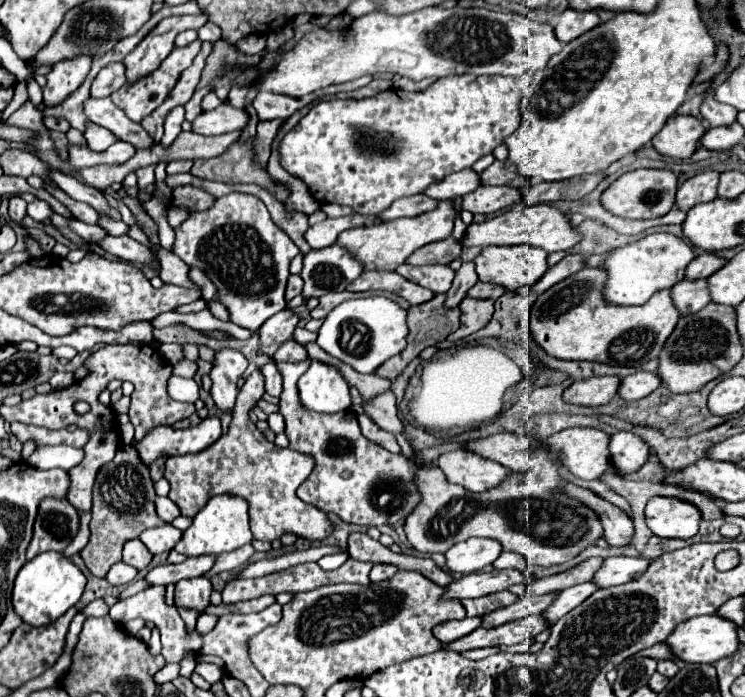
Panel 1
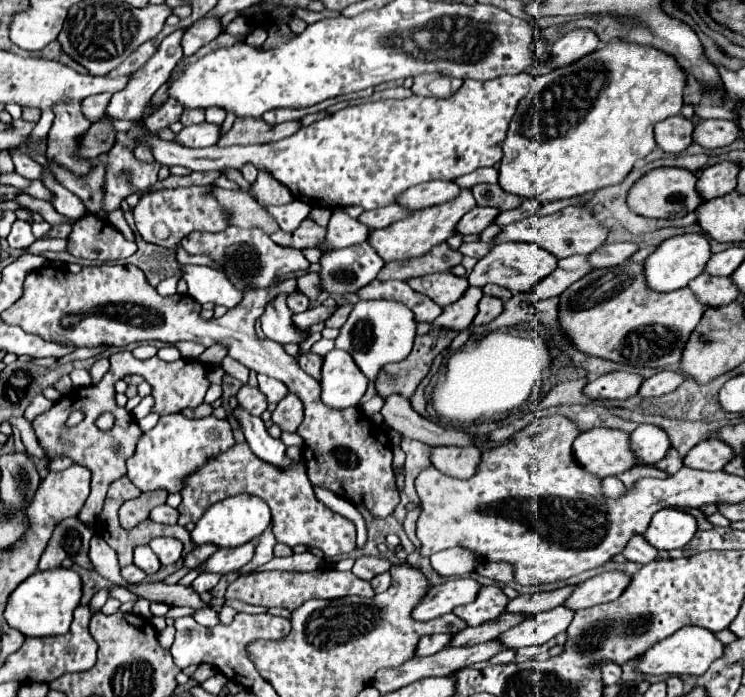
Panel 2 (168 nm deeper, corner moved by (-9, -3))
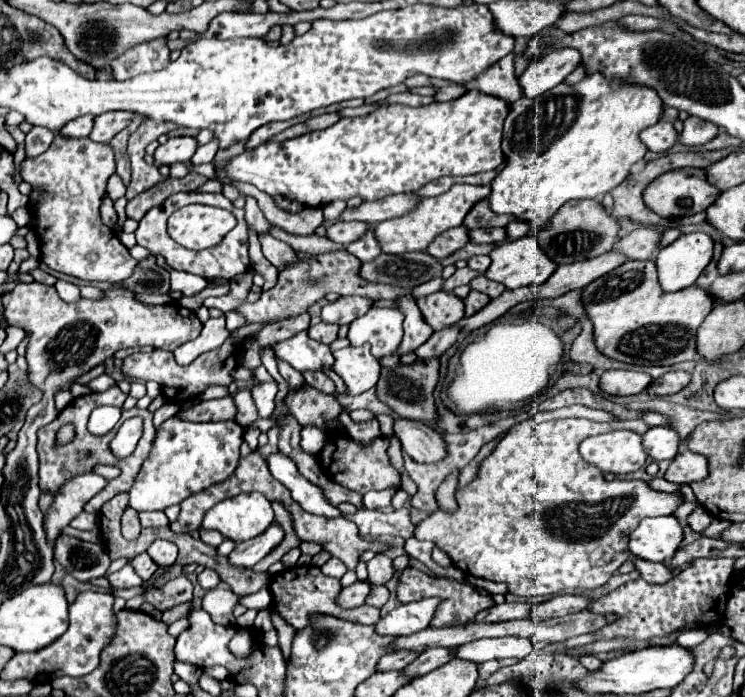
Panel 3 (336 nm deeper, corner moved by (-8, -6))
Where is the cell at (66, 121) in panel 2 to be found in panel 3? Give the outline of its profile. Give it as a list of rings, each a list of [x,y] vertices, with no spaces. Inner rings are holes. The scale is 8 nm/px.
[[[56,136],[52,146],[36,158],[26,158],[20,164],[22,182],[28,182],[34,190],[40,192],[40,200],[30,204],[30,212],[34,216],[34,232],[40,240],[40,262],[44,262],[50,270],[84,280],[84,282],[108,282],[122,284],[132,276],[138,260],[134,260],[128,248],[118,240],[118,236],[100,220],[100,204],[106,196],[106,182],[116,172],[114,150],[110,144],[94,144],[90,138],[82,140],[62,140]]]

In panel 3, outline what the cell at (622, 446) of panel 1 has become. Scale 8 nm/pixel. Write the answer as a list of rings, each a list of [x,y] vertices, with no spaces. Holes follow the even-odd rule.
[[[656,426],[644,434],[644,448],[656,460],[672,460],[678,454],[680,436],[670,426]]]

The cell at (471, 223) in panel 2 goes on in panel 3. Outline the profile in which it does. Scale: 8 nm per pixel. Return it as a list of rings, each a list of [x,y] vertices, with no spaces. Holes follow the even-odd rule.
[[[458,226],[458,228],[446,230],[446,232],[442,232],[440,236],[436,236],[436,238],[428,244],[426,252],[428,252],[430,256],[434,256],[436,260],[442,260],[442,258],[454,254],[456,250],[460,250],[460,248],[466,246],[466,244],[468,244],[468,232],[466,232],[466,228],[460,228],[460,226]]]

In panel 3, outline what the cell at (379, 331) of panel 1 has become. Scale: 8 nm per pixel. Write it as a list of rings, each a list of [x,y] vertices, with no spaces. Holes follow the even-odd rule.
[[[374,306],[350,324],[348,340],[352,346],[370,344],[374,356],[378,358],[396,354],[402,340],[402,322],[404,314],[400,310]]]

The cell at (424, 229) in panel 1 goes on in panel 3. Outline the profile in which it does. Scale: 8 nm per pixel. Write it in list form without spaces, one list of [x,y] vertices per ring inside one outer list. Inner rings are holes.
[[[456,184],[452,186],[448,192],[434,196],[434,198],[422,198],[414,210],[410,210],[404,216],[380,222],[376,226],[376,236],[378,242],[382,246],[382,252],[386,254],[404,254],[404,252],[416,252],[416,250],[424,250],[426,244],[430,244],[438,234],[442,234],[444,230],[456,228],[462,224],[464,216],[470,212],[470,208],[488,198],[490,194],[490,186],[470,186],[470,184]]]

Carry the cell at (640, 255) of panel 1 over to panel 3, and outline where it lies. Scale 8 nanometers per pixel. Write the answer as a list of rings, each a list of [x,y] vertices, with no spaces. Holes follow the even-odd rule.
[[[704,232],[682,234],[658,252],[658,278],[666,292],[688,288],[712,260],[712,238]]]

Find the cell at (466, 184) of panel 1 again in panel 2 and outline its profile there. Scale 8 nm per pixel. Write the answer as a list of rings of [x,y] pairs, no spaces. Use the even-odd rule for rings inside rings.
[[[431,181],[427,185],[415,185],[407,189],[407,193],[399,197],[399,205],[417,211],[417,209],[453,201],[455,197],[459,197],[459,193],[461,187],[455,181]]]

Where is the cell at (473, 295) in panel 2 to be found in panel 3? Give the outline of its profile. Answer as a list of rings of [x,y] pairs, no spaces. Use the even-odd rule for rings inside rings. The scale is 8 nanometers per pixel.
[[[450,326],[444,328],[442,332],[436,332],[430,336],[430,340],[426,340],[426,344],[422,344],[416,352],[418,360],[430,360],[430,358],[440,358],[458,338],[458,328]]]

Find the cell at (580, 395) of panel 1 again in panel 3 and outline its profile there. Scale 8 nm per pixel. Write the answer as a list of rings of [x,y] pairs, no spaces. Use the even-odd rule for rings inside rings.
[[[606,370],[600,378],[600,388],[610,396],[632,396],[648,388],[652,378],[634,370]]]

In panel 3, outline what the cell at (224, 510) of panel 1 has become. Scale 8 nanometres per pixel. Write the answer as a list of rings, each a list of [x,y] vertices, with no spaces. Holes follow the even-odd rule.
[[[260,492],[238,494],[222,500],[204,514],[202,528],[218,530],[234,542],[250,540],[262,534],[274,520],[270,500]]]

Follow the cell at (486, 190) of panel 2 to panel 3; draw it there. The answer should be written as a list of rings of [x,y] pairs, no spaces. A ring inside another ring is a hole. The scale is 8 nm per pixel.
[[[488,200],[478,202],[464,218],[462,226],[468,230],[476,230],[476,228],[506,228],[506,224],[512,220],[512,216],[498,216],[494,212],[490,212]]]

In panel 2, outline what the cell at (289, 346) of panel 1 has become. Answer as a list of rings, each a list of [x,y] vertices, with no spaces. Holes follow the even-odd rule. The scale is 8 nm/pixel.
[[[301,353],[297,357],[297,363],[299,363],[299,367],[305,373],[309,373],[315,379],[319,379],[319,365],[321,365],[321,357],[319,355],[315,355],[315,353]]]

